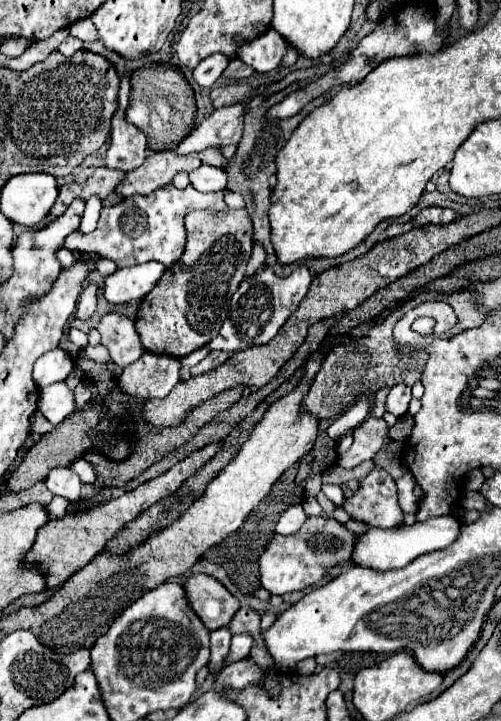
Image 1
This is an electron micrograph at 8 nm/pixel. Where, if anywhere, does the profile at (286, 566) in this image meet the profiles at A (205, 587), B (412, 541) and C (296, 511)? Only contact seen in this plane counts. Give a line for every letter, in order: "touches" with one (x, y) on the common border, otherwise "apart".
A: apart
B: touches (353, 549)
C: touches (293, 532)

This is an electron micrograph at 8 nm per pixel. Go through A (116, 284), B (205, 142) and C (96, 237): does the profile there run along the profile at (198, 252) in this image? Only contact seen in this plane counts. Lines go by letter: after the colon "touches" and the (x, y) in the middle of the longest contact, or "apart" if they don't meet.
A: touches (154, 285)
B: apart
C: touches (185, 230)

